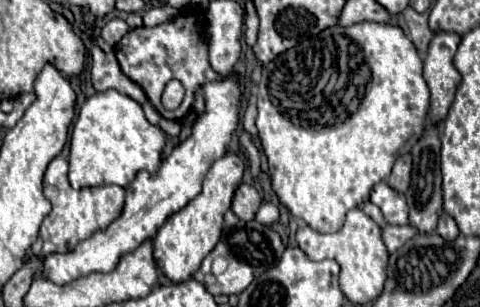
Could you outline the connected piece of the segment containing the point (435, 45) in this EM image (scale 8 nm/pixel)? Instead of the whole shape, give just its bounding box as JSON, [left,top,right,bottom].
[423,31,461,123]

